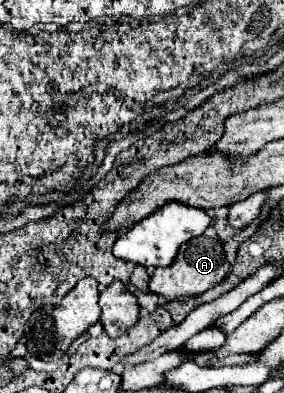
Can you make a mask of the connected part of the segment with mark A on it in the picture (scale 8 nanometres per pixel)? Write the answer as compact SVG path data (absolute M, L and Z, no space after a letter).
M199 235L197 239L189 239L189 243L183 243L179 247L177 259L169 267L157 267L149 279L149 289L157 295L163 295L165 299L177 299L177 297L191 297L201 295L203 291L215 287L219 281L223 281L229 273L231 265L225 259L223 247L219 241L213 241L205 235Z

